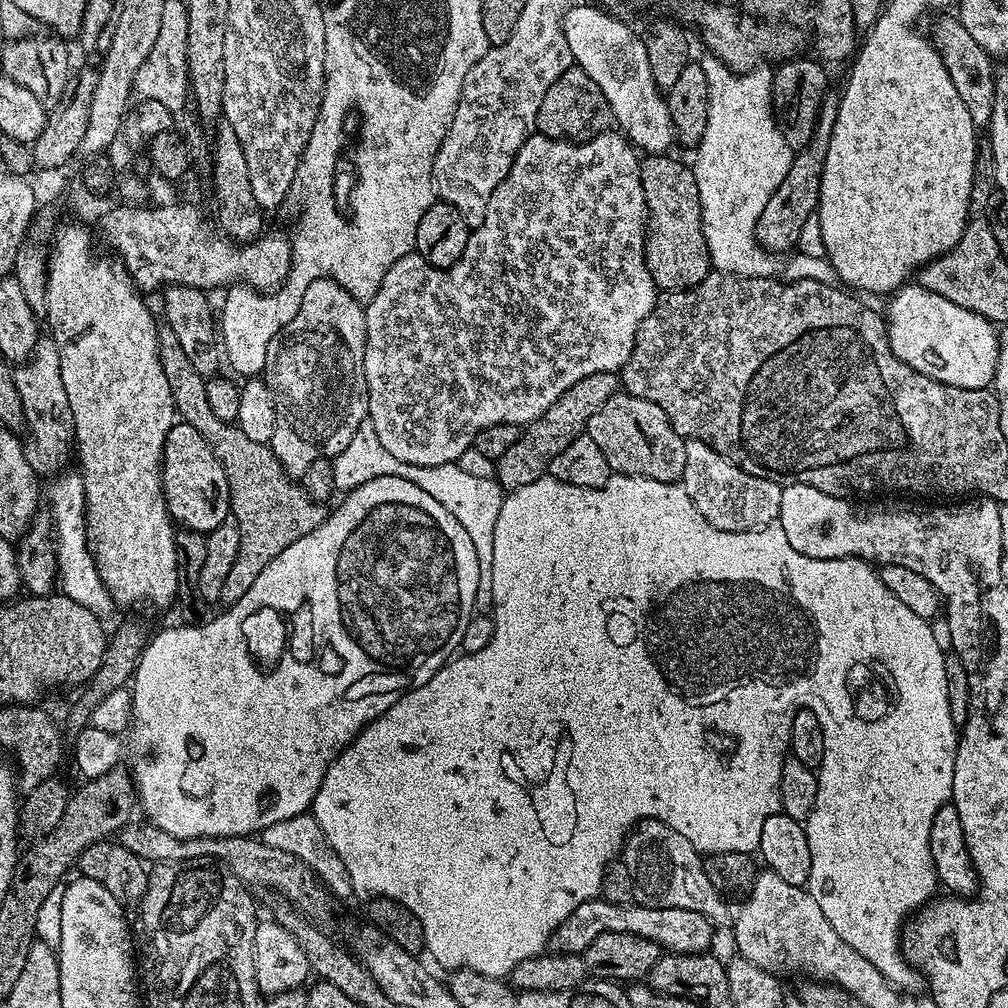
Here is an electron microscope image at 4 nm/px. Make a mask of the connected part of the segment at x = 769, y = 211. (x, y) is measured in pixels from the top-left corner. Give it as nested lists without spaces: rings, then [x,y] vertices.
[[[839,91],[825,92],[824,101],[818,114],[816,132],[812,135],[811,142],[793,155],[790,170],[786,174],[786,178],[782,178],[782,186],[778,186],[778,190],[774,190],[774,194],[770,194],[770,202],[766,202],[766,210],[762,210],[762,214],[758,218],[756,242],[767,252],[791,253],[797,247],[806,218],[809,218],[820,207],[820,175],[826,166],[826,150],[830,150],[830,134],[834,134],[834,122],[838,118],[840,98]]]

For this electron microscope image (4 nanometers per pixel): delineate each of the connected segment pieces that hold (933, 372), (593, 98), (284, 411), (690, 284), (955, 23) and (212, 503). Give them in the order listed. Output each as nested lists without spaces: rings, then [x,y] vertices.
[[[915,282],[899,289],[889,300],[892,301],[888,304],[888,312],[886,311],[888,341],[892,353],[902,362],[906,362],[906,366],[918,370],[918,374],[926,374],[950,386],[988,388],[991,385],[993,378],[996,377],[1000,349],[997,325],[970,310],[962,310],[962,306],[954,306],[954,302],[942,298],[942,294],[934,294]]]
[[[575,66],[568,68],[546,90],[542,98],[542,106],[538,106],[536,115],[536,132],[541,136],[549,136],[555,140],[570,140],[573,142],[583,142],[593,140],[603,132],[611,132],[614,128],[610,102],[606,102],[606,94],[598,90],[598,82],[586,74],[586,70]]]
[[[327,278],[315,280],[310,282],[310,286],[306,286],[306,294],[302,294],[302,306],[298,306],[298,314],[294,314],[294,318],[290,318],[290,322],[286,322],[286,326],[282,326],[282,330],[278,330],[278,334],[274,334],[274,338],[270,338],[270,346],[266,346],[266,362],[262,369],[262,379],[274,398],[274,410],[276,411],[274,434],[270,441],[270,447],[278,458],[278,462],[282,462],[282,466],[288,471],[288,475],[293,478],[303,477],[304,472],[310,467],[310,462],[335,458],[339,452],[346,450],[346,446],[350,446],[350,438],[354,438],[358,426],[362,426],[362,422],[368,419],[368,387],[366,386],[366,374],[364,373],[364,351],[366,350],[365,311],[365,305],[361,301],[355,300],[345,288],[338,286],[338,282]]]
[[[648,154],[640,161],[642,174],[642,190],[648,207],[648,226],[644,233],[644,253],[646,266],[650,270],[650,278],[656,283],[657,289],[664,292],[680,292],[683,288],[693,288],[713,271],[712,259],[704,237],[702,222],[702,202],[698,194],[698,182],[695,171],[688,168],[672,154]]]
[[[944,14],[936,24],[934,43],[942,62],[946,66],[946,74],[950,74],[950,82],[954,82],[954,90],[958,90],[958,98],[966,102],[966,110],[970,110],[970,118],[977,126],[987,126],[994,110],[996,97],[997,65],[992,65],[993,57],[974,38],[970,38],[966,26],[955,15]]]
[[[183,422],[172,425],[164,443],[164,463],[160,466],[168,513],[181,529],[207,533],[230,515],[230,490],[222,462],[210,450],[206,438]]]

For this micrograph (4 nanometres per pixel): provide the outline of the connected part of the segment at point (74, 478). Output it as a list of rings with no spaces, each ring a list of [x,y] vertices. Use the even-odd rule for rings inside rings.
[[[79,474],[66,475],[57,475],[51,481],[53,484],[46,488],[46,504],[48,500],[52,507],[51,519],[54,521],[58,584],[60,588],[64,587],[61,588],[63,595],[86,606],[91,612],[105,614],[113,611],[114,605],[111,594],[98,574],[92,552],[88,549],[88,529],[84,523],[84,483]]]

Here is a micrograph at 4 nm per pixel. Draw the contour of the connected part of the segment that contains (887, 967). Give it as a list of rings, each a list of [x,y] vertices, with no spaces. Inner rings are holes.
[[[545,474],[545,476],[543,476],[543,477],[542,477],[542,478],[538,478],[538,479],[537,479],[537,480],[535,480],[535,481],[534,481],[534,482],[530,482],[530,486],[522,486],[522,487],[521,487],[521,488],[514,488],[514,489],[511,489],[511,491],[509,491],[509,492],[508,492],[508,493],[507,493],[507,495],[505,495],[505,498],[504,498],[504,501],[503,501],[503,502],[502,502],[502,510],[498,510],[498,522],[494,522],[494,566],[493,566],[493,567],[492,567],[492,573],[493,573],[493,574],[494,574],[494,594],[495,594],[495,595],[496,595],[496,596],[497,596],[497,597],[498,597],[498,619],[497,619],[497,620],[496,620],[496,621],[495,621],[495,626],[496,626],[496,629],[495,629],[495,630],[494,630],[494,634],[493,634],[493,635],[492,635],[492,637],[491,637],[491,638],[490,638],[490,642],[489,642],[489,643],[488,643],[488,645],[486,645],[486,647],[484,647],[484,648],[483,648],[483,649],[482,649],[482,650],[478,650],[478,651],[477,651],[477,652],[469,652],[469,653],[467,653],[467,654],[460,654],[460,655],[457,655],[457,656],[456,656],[456,657],[455,657],[455,658],[453,658],[453,659],[451,659],[451,660],[449,660],[449,661],[448,661],[448,663],[447,663],[447,664],[444,664],[444,665],[443,665],[443,666],[442,666],[442,667],[440,667],[440,669],[438,669],[438,670],[437,670],[437,672],[435,672],[435,673],[434,673],[434,674],[433,674],[433,676],[432,676],[432,677],[431,677],[431,678],[430,678],[430,682],[426,682],[426,683],[425,683],[425,684],[423,684],[423,685],[422,685],[422,686],[418,686],[418,687],[417,687],[417,688],[414,688],[414,689],[412,689],[412,691],[410,691],[410,692],[408,692],[408,693],[406,693],[406,694],[405,694],[405,696],[403,696],[403,697],[402,697],[402,698],[398,698],[398,702],[394,702],[394,706],[390,706],[390,710],[386,710],[386,711],[385,711],[385,712],[383,712],[383,713],[382,713],[382,714],[381,714],[381,716],[380,716],[380,717],[379,717],[379,718],[378,718],[378,719],[376,719],[376,720],[375,720],[375,721],[374,721],[374,722],[370,722],[370,723],[369,723],[369,724],[367,724],[367,726],[365,726],[365,727],[364,727],[364,728],[363,728],[363,730],[361,730],[361,731],[360,731],[360,733],[358,733],[358,734],[357,734],[357,735],[356,735],[356,737],[354,737],[354,739],[352,739],[352,742],[351,742],[351,743],[350,743],[350,744],[347,744],[347,745],[346,745],[346,746],[345,746],[345,748],[344,748],[344,749],[342,749],[342,751],[340,751],[340,757],[339,757],[339,758],[337,758],[337,759],[336,759],[336,760],[335,760],[335,762],[334,762],[334,763],[333,763],[333,764],[332,764],[332,765],[331,765],[331,766],[329,766],[329,768],[328,768],[328,769],[327,769],[327,770],[326,770],[326,778],[322,778],[322,786],[321,786],[321,787],[320,787],[320,789],[319,789],[319,790],[318,790],[318,794],[317,794],[317,795],[316,795],[316,797],[315,797],[315,798],[314,798],[314,802],[313,802],[313,803],[312,803],[312,807],[311,807],[311,809],[310,809],[310,813],[311,813],[311,816],[312,816],[312,817],[314,817],[314,819],[316,819],[316,820],[317,820],[317,826],[318,826],[318,827],[320,827],[320,828],[321,828],[321,830],[322,830],[322,834],[324,834],[324,835],[325,835],[325,840],[326,840],[326,842],[327,842],[327,843],[328,843],[328,844],[329,844],[329,846],[330,846],[330,847],[331,847],[331,848],[332,848],[332,850],[333,850],[333,853],[334,853],[334,854],[336,854],[336,855],[337,855],[337,856],[338,856],[338,858],[340,858],[340,859],[341,859],[341,860],[342,860],[342,862],[344,862],[344,863],[345,863],[345,866],[346,866],[346,870],[348,870],[348,871],[349,871],[349,881],[350,881],[350,882],[351,882],[351,883],[352,883],[352,884],[353,884],[353,890],[354,890],[354,892],[355,892],[355,895],[356,895],[356,896],[357,896],[357,897],[360,897],[360,896],[364,896],[364,897],[363,897],[363,898],[372,898],[372,897],[377,897],[377,896],[388,896],[388,897],[390,897],[390,898],[391,898],[391,899],[392,899],[392,900],[397,900],[397,902],[399,902],[399,903],[400,903],[400,904],[404,904],[404,905],[405,905],[405,906],[407,906],[407,907],[408,907],[408,909],[410,909],[410,910],[411,910],[411,912],[412,912],[412,913],[414,913],[414,914],[415,914],[415,916],[416,916],[416,917],[417,917],[417,918],[418,918],[418,922],[422,922],[422,930],[423,930],[423,931],[424,931],[424,947],[425,947],[425,949],[426,949],[426,952],[427,952],[427,955],[429,955],[429,954],[430,954],[430,955],[432,955],[432,956],[433,956],[433,958],[434,958],[434,959],[436,959],[436,960],[437,960],[437,962],[438,962],[438,963],[440,963],[440,964],[441,964],[441,966],[442,966],[442,967],[444,967],[444,968],[448,968],[448,969],[447,969],[447,970],[455,970],[455,969],[457,969],[457,968],[469,968],[469,969],[470,969],[470,970],[474,970],[474,971],[475,971],[475,972],[477,972],[477,973],[478,973],[478,974],[486,974],[486,975],[487,975],[487,976],[498,976],[498,977],[501,977],[501,978],[504,978],[504,977],[507,977],[507,976],[508,976],[508,975],[509,975],[509,974],[511,974],[511,972],[513,972],[513,971],[514,971],[514,969],[515,969],[515,968],[516,968],[516,967],[517,967],[517,966],[518,966],[518,962],[522,962],[522,961],[523,961],[523,960],[525,960],[525,959],[526,959],[526,958],[530,958],[530,957],[531,957],[531,956],[538,956],[538,955],[541,955],[541,953],[543,953],[543,952],[544,952],[544,951],[545,951],[545,949],[547,949],[547,948],[548,948],[548,947],[549,947],[549,944],[550,944],[550,941],[551,941],[551,938],[552,938],[552,931],[553,931],[553,930],[555,930],[555,929],[556,929],[556,928],[557,928],[557,927],[558,927],[558,925],[560,925],[560,924],[561,924],[561,923],[562,923],[562,922],[566,922],[566,918],[570,918],[570,914],[571,914],[571,913],[572,913],[572,911],[574,911],[574,910],[575,910],[575,909],[576,909],[576,908],[577,908],[577,907],[578,907],[578,906],[582,906],[582,902],[586,902],[586,901],[587,901],[587,900],[594,900],[594,899],[597,899],[597,897],[599,897],[599,896],[600,896],[600,887],[601,887],[601,886],[602,886],[602,878],[603,878],[603,877],[604,877],[604,872],[605,872],[605,870],[606,870],[606,869],[607,869],[607,868],[608,868],[608,865],[609,865],[609,864],[611,864],[611,863],[612,863],[612,861],[613,861],[613,860],[615,860],[615,859],[617,859],[617,856],[618,856],[618,853],[619,853],[619,852],[620,852],[620,851],[621,851],[621,849],[623,849],[623,846],[624,846],[624,842],[625,842],[625,839],[626,839],[626,837],[627,837],[627,835],[628,835],[628,833],[629,833],[629,831],[630,831],[630,830],[631,830],[631,829],[633,829],[633,828],[635,828],[635,827],[636,827],[636,825],[637,825],[637,824],[639,824],[639,823],[640,823],[640,821],[642,821],[642,820],[660,820],[660,821],[661,821],[661,822],[662,822],[662,823],[664,823],[664,824],[665,824],[665,825],[666,825],[666,826],[670,826],[670,827],[671,827],[671,828],[673,828],[673,829],[674,829],[674,830],[678,830],[678,834],[682,834],[682,838],[686,838],[686,839],[687,839],[687,840],[689,840],[689,841],[690,841],[690,843],[691,843],[691,844],[692,844],[692,845],[694,845],[694,847],[695,847],[695,848],[696,848],[696,850],[697,850],[697,852],[699,852],[699,853],[701,853],[701,854],[715,854],[715,853],[718,853],[718,852],[746,852],[746,853],[749,853],[749,854],[752,854],[752,853],[755,853],[755,852],[756,852],[756,851],[757,851],[757,849],[759,849],[759,847],[760,847],[760,839],[761,839],[761,838],[762,838],[762,830],[763,830],[763,829],[764,829],[764,827],[765,827],[765,826],[766,826],[766,818],[770,818],[770,817],[771,817],[771,816],[772,816],[772,815],[773,815],[773,814],[775,814],[775,812],[779,812],[779,811],[780,811],[780,783],[781,783],[781,782],[782,782],[782,766],[783,766],[783,765],[784,765],[784,762],[785,762],[785,759],[786,759],[786,757],[787,757],[787,756],[788,756],[788,755],[789,755],[789,752],[790,752],[790,749],[789,749],[789,747],[788,747],[788,743],[789,743],[789,742],[790,742],[790,726],[791,726],[791,725],[792,725],[792,719],[793,719],[793,718],[794,718],[794,714],[795,714],[795,713],[796,713],[796,711],[797,711],[797,710],[799,710],[799,708],[806,708],[806,707],[809,707],[809,704],[810,704],[810,696],[809,696],[809,693],[808,693],[808,692],[807,692],[807,691],[804,691],[804,692],[805,692],[805,693],[804,693],[804,692],[800,692],[800,680],[801,680],[801,684],[802,684],[802,672],[801,672],[801,676],[800,676],[800,672],[799,672],[799,668],[800,668],[800,664],[801,664],[801,665],[802,665],[802,666],[804,666],[804,665],[807,665],[807,664],[808,664],[808,663],[809,663],[809,661],[808,661],[808,659],[807,659],[807,658],[806,658],[806,654],[807,654],[807,653],[808,653],[808,648],[836,648],[836,644],[832,644],[832,640],[856,640],[856,644],[852,644],[852,648],[860,648],[860,656],[864,656],[864,660],[872,660],[872,668],[876,668],[876,672],[888,672],[888,676],[896,676],[896,680],[900,680],[900,688],[904,688],[904,694],[898,694],[898,690],[897,690],[897,689],[896,689],[896,688],[892,688],[892,684],[888,684],[888,688],[884,688],[884,684],[880,684],[880,688],[876,688],[876,684],[872,684],[872,680],[868,680],[868,684],[860,684],[860,688],[856,688],[856,684],[852,684],[852,680],[848,680],[848,674],[846,674],[846,673],[845,673],[845,672],[840,672],[840,668],[836,668],[836,663],[834,663],[834,662],[833,662],[833,660],[823,660],[823,662],[824,662],[824,668],[823,668],[823,669],[822,669],[822,671],[820,671],[820,672],[813,672],[813,674],[814,674],[814,675],[816,675],[816,676],[817,676],[817,678],[818,678],[818,682],[817,682],[817,683],[816,683],[816,684],[817,684],[817,685],[818,685],[818,686],[823,686],[823,687],[824,687],[824,688],[829,688],[829,690],[831,690],[831,693],[830,693],[830,694],[826,694],[826,695],[825,695],[825,696],[824,696],[824,697],[823,697],[823,698],[822,698],[822,699],[821,699],[821,700],[820,700],[820,704],[810,704],[810,707],[811,707],[811,710],[812,710],[812,712],[813,712],[813,713],[814,713],[814,714],[818,714],[818,722],[822,722],[822,734],[823,734],[823,735],[824,735],[824,737],[825,737],[825,738],[826,738],[826,754],[822,754],[822,762],[821,762],[821,763],[820,763],[820,767],[819,767],[819,769],[818,769],[818,775],[817,775],[817,777],[816,777],[816,781],[817,781],[817,782],[818,782],[818,798],[817,798],[817,799],[816,799],[816,801],[815,801],[815,802],[814,802],[814,810],[813,810],[813,811],[812,811],[812,812],[811,812],[811,813],[810,813],[810,814],[809,814],[809,815],[808,815],[808,818],[807,818],[807,821],[806,821],[806,823],[805,823],[805,824],[804,824],[804,837],[805,837],[805,838],[806,838],[806,839],[808,839],[808,841],[809,841],[809,842],[810,842],[810,874],[809,874],[809,875],[808,875],[808,876],[807,876],[807,877],[806,877],[806,887],[807,887],[807,889],[808,889],[808,893],[809,893],[809,894],[811,894],[811,896],[812,896],[812,897],[813,897],[813,898],[814,898],[814,902],[818,902],[818,907],[819,907],[819,908],[820,908],[820,909],[822,909],[822,914],[826,914],[826,922],[830,922],[830,926],[834,926],[834,930],[836,930],[836,931],[837,931],[837,932],[838,932],[838,938],[842,938],[842,942],[846,942],[846,946],[850,946],[850,947],[851,947],[851,948],[853,948],[853,949],[854,949],[854,950],[858,950],[858,954],[862,954],[862,958],[866,958],[866,962],[870,962],[870,963],[871,963],[871,964],[873,964],[873,966],[874,966],[874,967],[875,967],[875,968],[877,968],[877,970],[878,970],[878,971],[880,971],[880,972],[881,972],[881,974],[882,974],[882,975],[883,975],[883,976],[884,976],[884,977],[886,977],[886,978],[887,978],[887,980],[888,980],[888,982],[889,982],[889,984],[891,984],[891,985],[893,985],[893,986],[895,986],[895,987],[896,987],[896,988],[897,988],[897,989],[900,989],[900,990],[912,990],[912,989],[915,989],[915,988],[912,988],[912,987],[914,987],[914,986],[915,986],[915,984],[916,984],[916,980],[917,980],[917,981],[918,981],[918,976],[917,976],[917,973],[916,973],[916,972],[915,972],[915,971],[914,971],[914,969],[913,969],[913,967],[912,967],[912,965],[911,965],[911,964],[909,964],[909,963],[908,963],[908,961],[907,961],[907,960],[905,960],[905,958],[904,958],[904,954],[903,954],[903,951],[902,951],[902,929],[903,929],[903,928],[904,928],[904,927],[905,927],[905,924],[906,924],[906,921],[907,921],[907,920],[908,920],[908,919],[909,919],[909,917],[911,917],[911,916],[912,916],[912,915],[913,915],[913,913],[915,913],[915,912],[916,912],[916,911],[917,911],[917,910],[919,910],[919,909],[921,909],[921,908],[923,908],[923,907],[924,907],[924,905],[925,905],[925,904],[927,904],[927,903],[929,903],[929,901],[931,901],[931,900],[932,900],[932,899],[933,899],[933,897],[935,897],[935,896],[936,896],[936,895],[937,895],[937,893],[936,893],[936,894],[935,894],[935,892],[936,892],[936,884],[937,884],[937,888],[938,888],[938,877],[937,877],[937,875],[936,875],[936,867],[935,867],[935,866],[934,866],[934,858],[930,858],[930,826],[931,826],[931,825],[933,825],[933,823],[934,823],[934,816],[935,816],[935,815],[936,815],[936,814],[938,814],[938,810],[942,810],[942,806],[943,806],[943,805],[944,805],[944,804],[947,804],[947,803],[949,803],[949,801],[951,801],[951,800],[952,800],[952,799],[953,799],[953,796],[954,796],[954,789],[955,789],[955,786],[956,786],[956,783],[955,783],[955,782],[954,782],[954,758],[955,758],[955,757],[956,757],[956,741],[957,741],[957,739],[958,739],[958,727],[957,727],[957,726],[956,726],[956,725],[955,725],[955,724],[954,724],[954,721],[953,721],[953,719],[952,719],[952,718],[950,718],[950,705],[949,705],[949,699],[948,699],[948,698],[947,698],[947,697],[946,697],[946,699],[945,699],[945,700],[939,700],[939,698],[938,698],[938,697],[936,697],[936,696],[928,696],[928,692],[923,692],[923,689],[924,689],[924,684],[928,684],[928,680],[936,680],[936,688],[945,688],[945,680],[944,680],[944,677],[943,677],[943,675],[942,675],[942,653],[941,653],[941,654],[940,654],[940,644],[939,644],[939,642],[938,642],[938,641],[936,641],[936,636],[935,636],[935,634],[934,634],[934,633],[932,633],[932,628],[931,628],[931,627],[932,627],[932,626],[933,626],[933,625],[932,625],[932,624],[931,624],[931,623],[929,623],[929,621],[927,621],[927,620],[923,620],[923,619],[922,619],[922,618],[921,618],[921,617],[920,617],[920,616],[919,616],[919,615],[918,615],[918,614],[914,614],[914,610],[909,610],[909,609],[908,609],[908,608],[907,608],[907,606],[905,606],[905,604],[904,604],[904,603],[903,603],[903,602],[900,602],[900,603],[899,603],[899,602],[898,602],[898,598],[894,598],[894,597],[893,597],[893,596],[892,596],[892,595],[891,595],[891,594],[890,594],[890,590],[886,590],[886,586],[885,586],[885,585],[884,585],[884,583],[882,583],[882,582],[881,582],[881,580],[880,580],[880,574],[879,574],[879,571],[877,571],[877,569],[876,569],[876,568],[875,568],[875,567],[873,567],[873,565],[872,565],[872,564],[871,564],[871,563],[869,563],[869,561],[867,561],[867,560],[861,560],[861,559],[859,559],[859,558],[857,558],[857,557],[855,557],[855,556],[843,556],[843,557],[842,557],[842,558],[838,558],[838,559],[837,559],[837,560],[819,560],[819,559],[818,559],[818,558],[810,558],[810,557],[809,557],[809,556],[803,556],[803,555],[802,555],[802,554],[798,554],[798,550],[794,550],[794,546],[790,546],[790,542],[786,542],[786,530],[782,530],[782,526],[781,526],[781,525],[780,525],[780,523],[778,523],[778,522],[775,522],[775,523],[773,523],[773,524],[768,524],[768,525],[766,525],[766,526],[764,526],[764,527],[763,527],[763,528],[761,528],[761,529],[759,529],[759,530],[755,530],[755,531],[749,531],[749,532],[723,532],[723,531],[722,531],[722,530],[718,530],[718,529],[715,529],[715,528],[714,528],[714,526],[712,526],[712,525],[711,525],[711,524],[710,524],[710,522],[708,522],[708,521],[707,521],[707,520],[706,520],[706,518],[704,518],[704,517],[703,517],[703,516],[702,516],[702,514],[700,514],[700,513],[699,513],[699,512],[698,512],[698,510],[696,510],[696,509],[695,509],[695,506],[694,506],[694,504],[693,504],[693,502],[692,502],[692,501],[691,501],[691,500],[690,500],[690,497],[689,497],[689,495],[688,495],[688,494],[686,494],[686,490],[685,490],[685,489],[684,489],[684,487],[683,487],[683,485],[682,485],[682,484],[681,484],[681,483],[680,483],[680,482],[677,482],[677,483],[675,483],[675,484],[667,484],[667,483],[666,483],[666,482],[658,482],[658,481],[657,481],[657,480],[655,480],[655,479],[654,479],[654,478],[642,478],[642,477],[641,477],[641,476],[622,476],[622,475],[619,475],[619,474],[614,474],[614,475],[613,475],[613,476],[611,476],[611,477],[610,477],[610,478],[609,478],[609,480],[608,480],[608,481],[607,481],[607,482],[606,482],[606,483],[605,483],[605,484],[604,484],[604,485],[602,485],[602,486],[601,486],[601,488],[583,488],[583,487],[582,487],[582,486],[574,486],[574,485],[573,485],[573,484],[567,484],[567,483],[566,483],[566,482],[562,482],[562,481],[561,481],[561,480],[555,480],[555,478],[553,478],[553,477],[552,477],[552,476],[551,476],[551,474]],[[908,660],[912,660],[912,666],[914,666],[914,668],[928,668],[928,672],[916,672],[916,680],[915,680],[915,682],[914,682],[914,681],[912,681],[912,680],[908,680],[908,676],[904,676],[904,668],[909,668],[909,664],[908,664]]]

